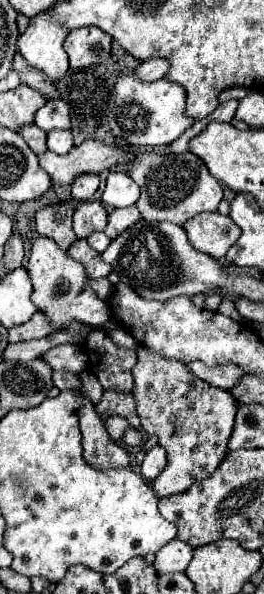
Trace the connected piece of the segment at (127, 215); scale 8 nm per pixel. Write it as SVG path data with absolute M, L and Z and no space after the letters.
M134 204L126 206L126 208L114 208L108 214L108 224L106 224L104 232L108 238L116 238L122 230L126 230L128 226L132 226L138 220L140 220L140 212Z

